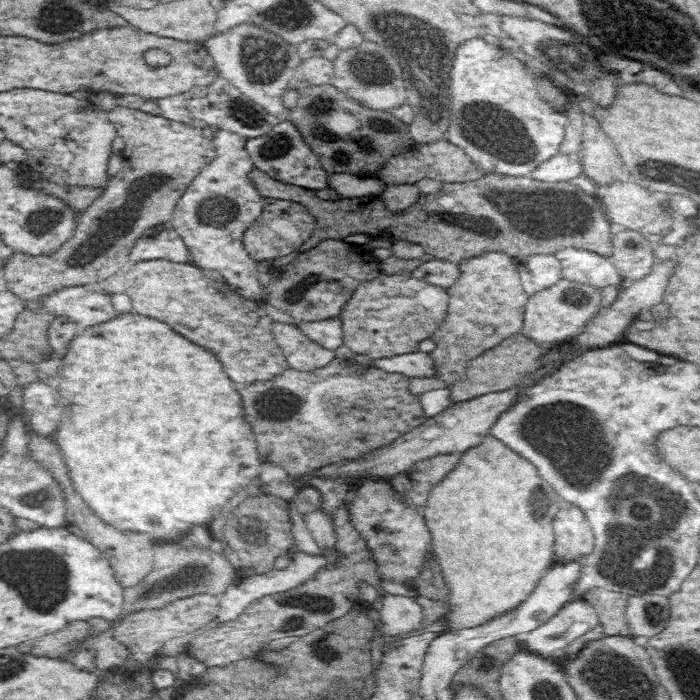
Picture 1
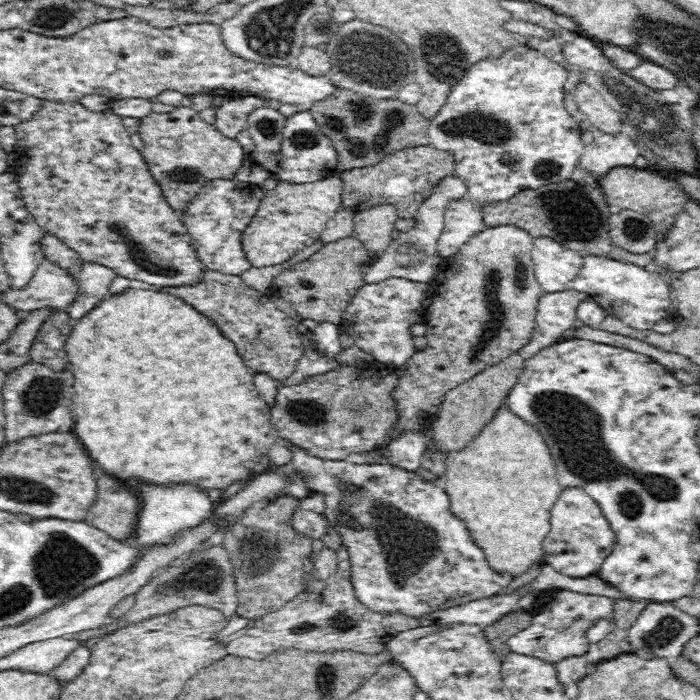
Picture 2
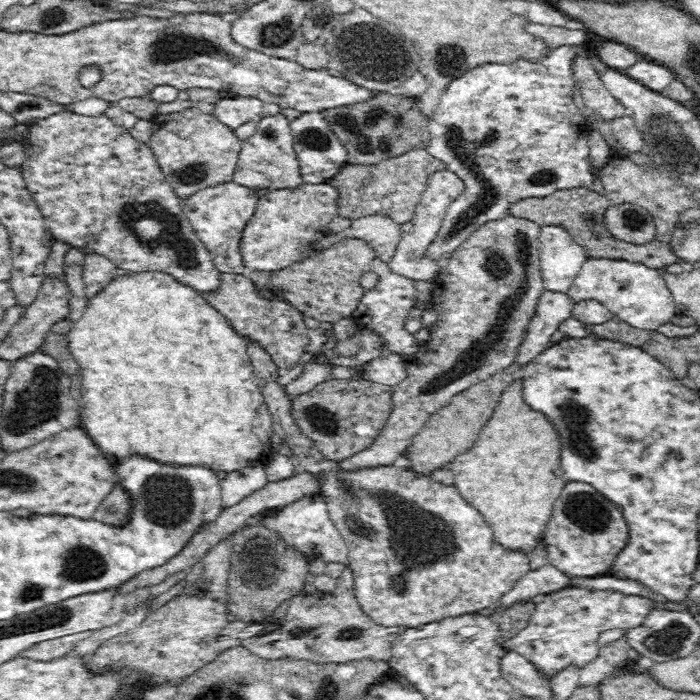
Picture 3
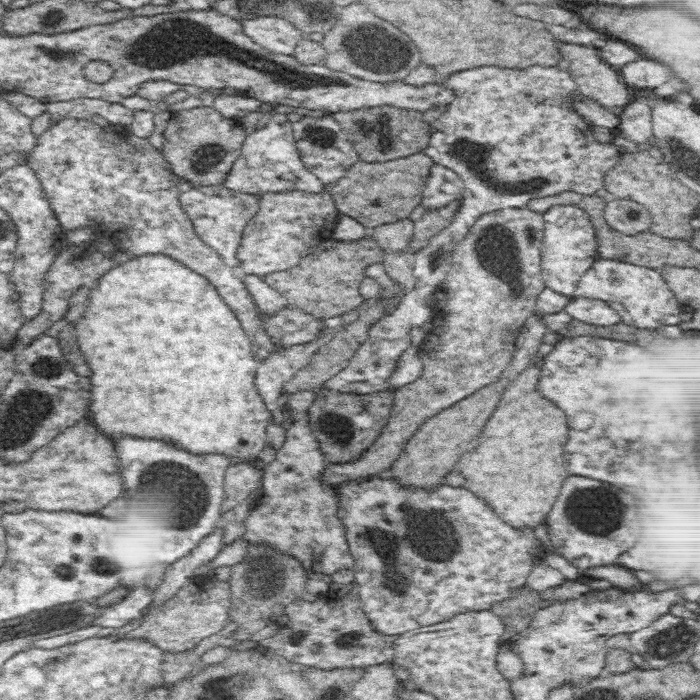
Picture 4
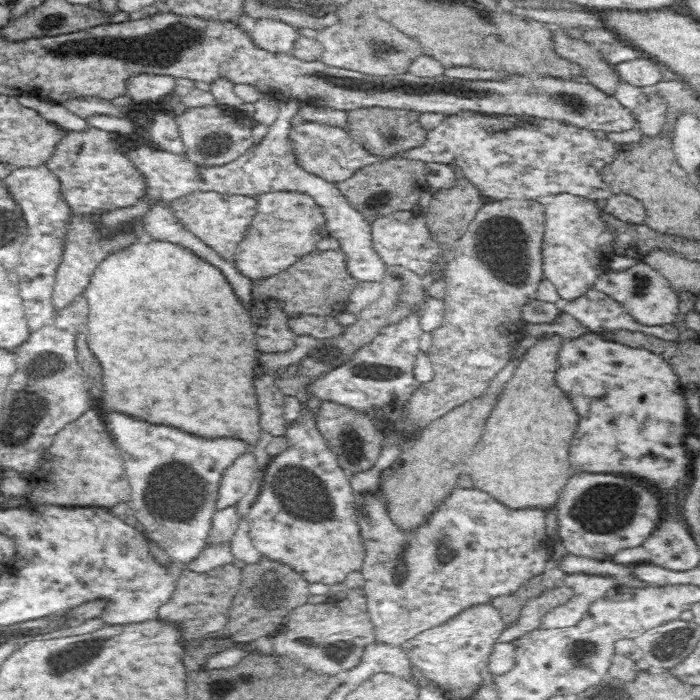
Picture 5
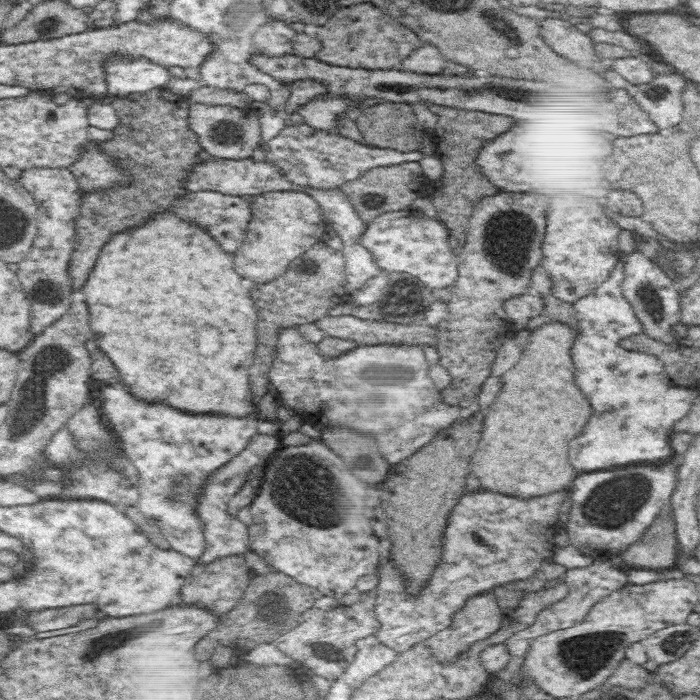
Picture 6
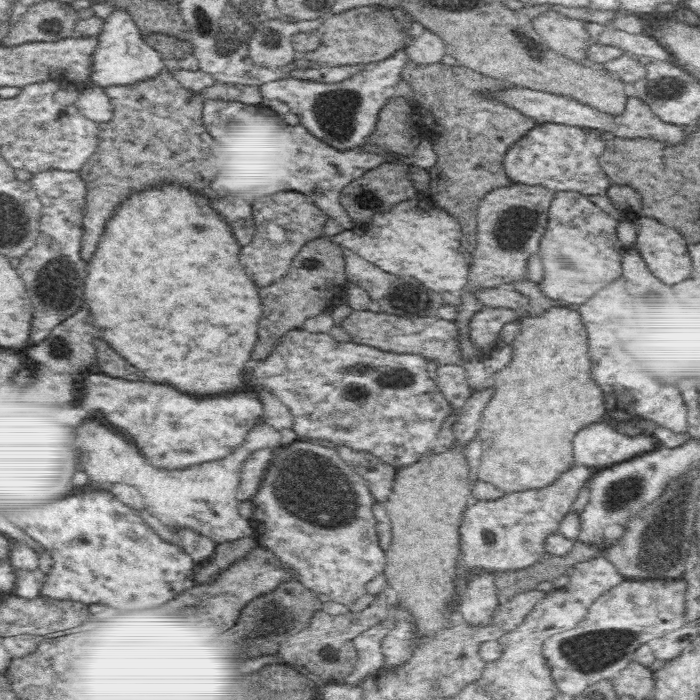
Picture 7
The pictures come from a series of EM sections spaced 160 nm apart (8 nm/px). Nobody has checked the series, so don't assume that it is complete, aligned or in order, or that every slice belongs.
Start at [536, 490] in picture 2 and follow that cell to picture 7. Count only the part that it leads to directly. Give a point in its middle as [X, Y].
[545, 396]

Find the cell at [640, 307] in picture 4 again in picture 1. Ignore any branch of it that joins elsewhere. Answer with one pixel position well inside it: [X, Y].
[582, 266]

